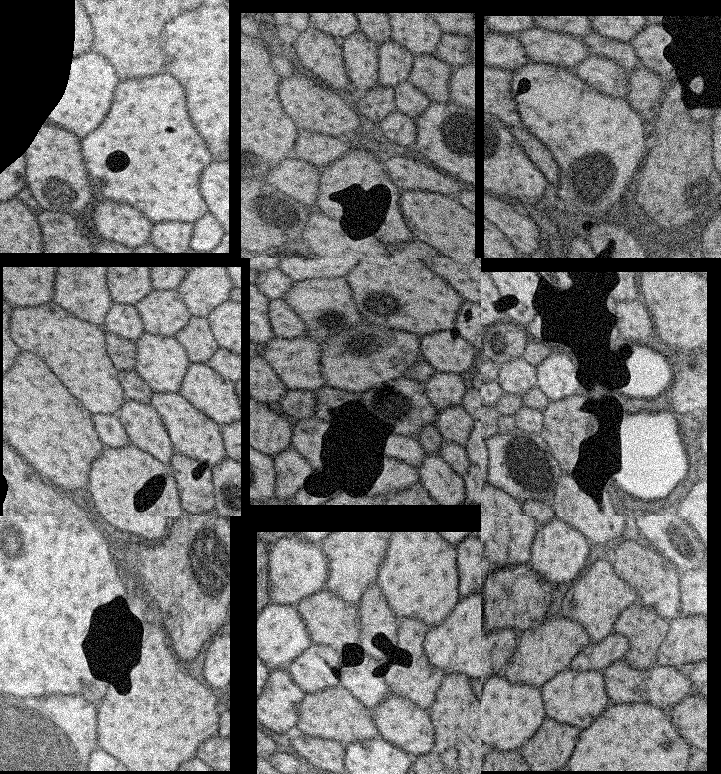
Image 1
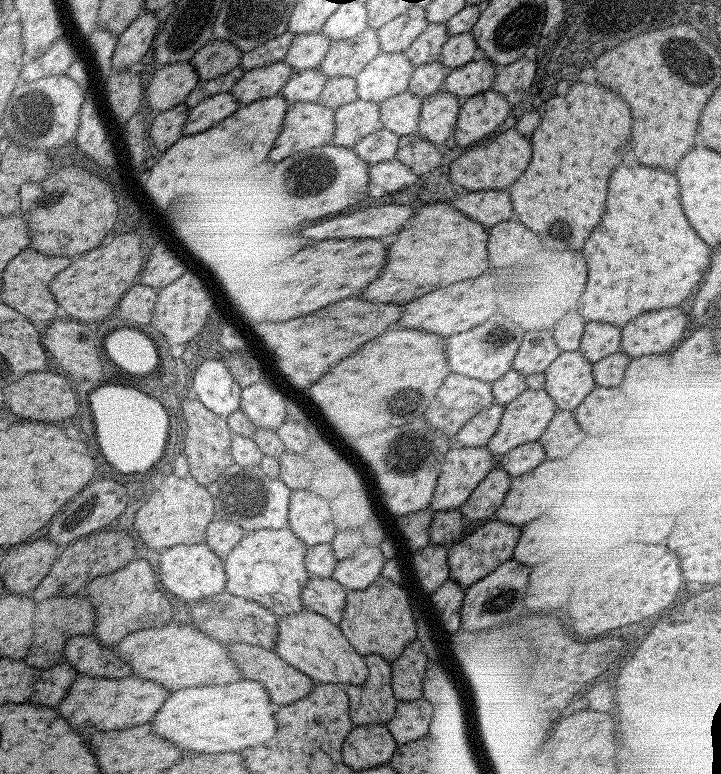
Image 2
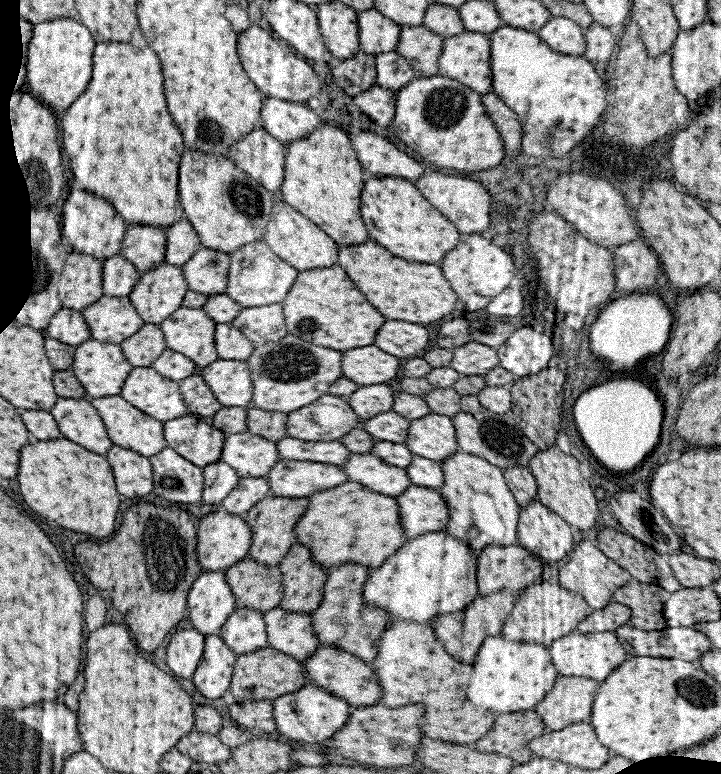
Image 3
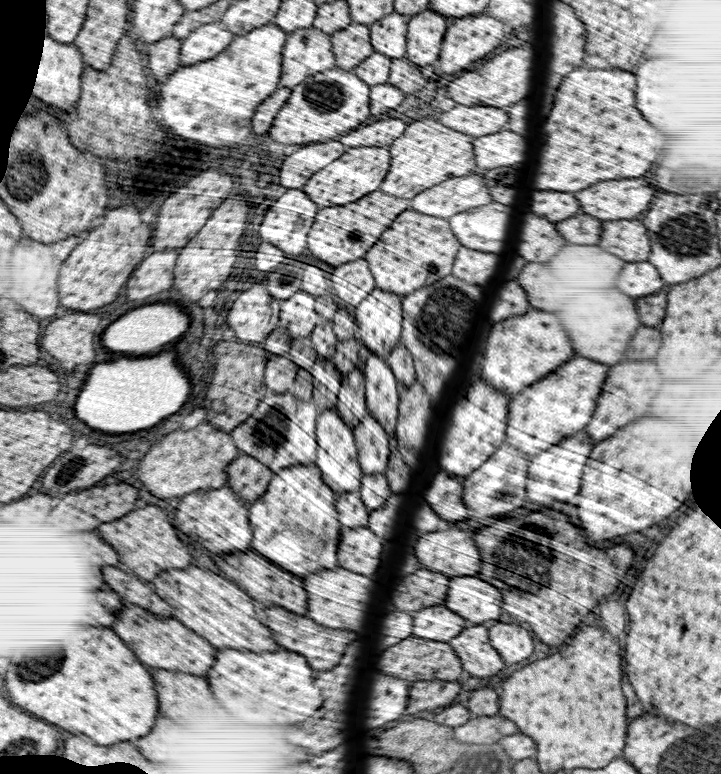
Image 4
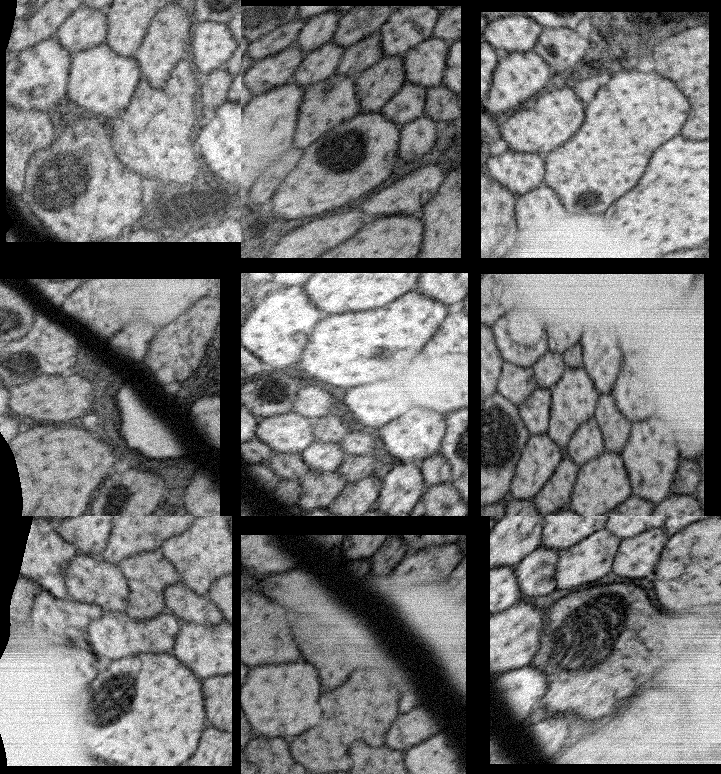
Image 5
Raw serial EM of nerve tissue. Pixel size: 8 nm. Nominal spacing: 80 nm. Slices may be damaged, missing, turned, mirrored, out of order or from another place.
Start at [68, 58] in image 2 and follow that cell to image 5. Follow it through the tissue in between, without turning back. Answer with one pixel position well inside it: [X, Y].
[44, 25]

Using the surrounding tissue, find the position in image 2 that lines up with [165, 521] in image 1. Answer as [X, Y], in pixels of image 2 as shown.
[571, 623]

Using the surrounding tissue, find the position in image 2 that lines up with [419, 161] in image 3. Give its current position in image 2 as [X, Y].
[312, 222]

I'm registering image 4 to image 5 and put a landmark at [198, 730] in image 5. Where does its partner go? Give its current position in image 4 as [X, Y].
[146, 712]

